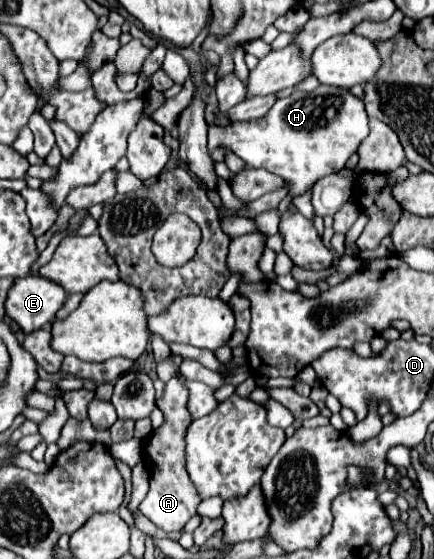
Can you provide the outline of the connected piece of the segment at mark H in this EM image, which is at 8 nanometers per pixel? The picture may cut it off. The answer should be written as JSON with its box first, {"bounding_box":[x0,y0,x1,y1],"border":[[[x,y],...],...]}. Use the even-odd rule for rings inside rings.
{"bounding_box":[207,85,369,218],"border":[[[321,85],[309,93],[293,91],[289,97],[279,99],[261,119],[231,123],[225,129],[208,125],[207,148],[211,153],[223,145],[225,149],[237,153],[249,167],[267,169],[293,181],[289,197],[278,205],[281,218],[293,195],[305,193],[317,179],[343,169],[347,159],[357,151],[359,143],[367,135],[369,125],[363,99],[355,97],[349,89]]]}

